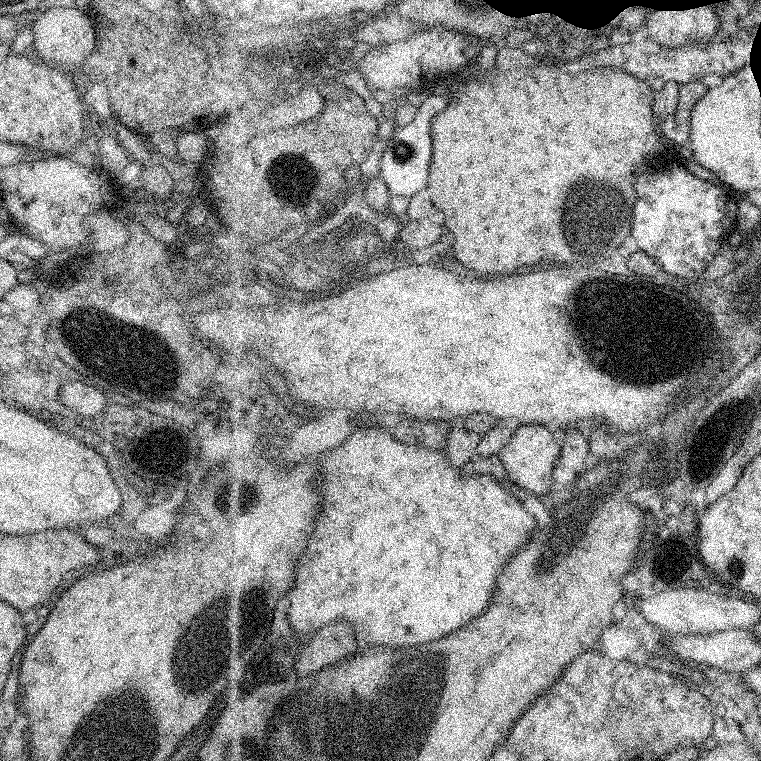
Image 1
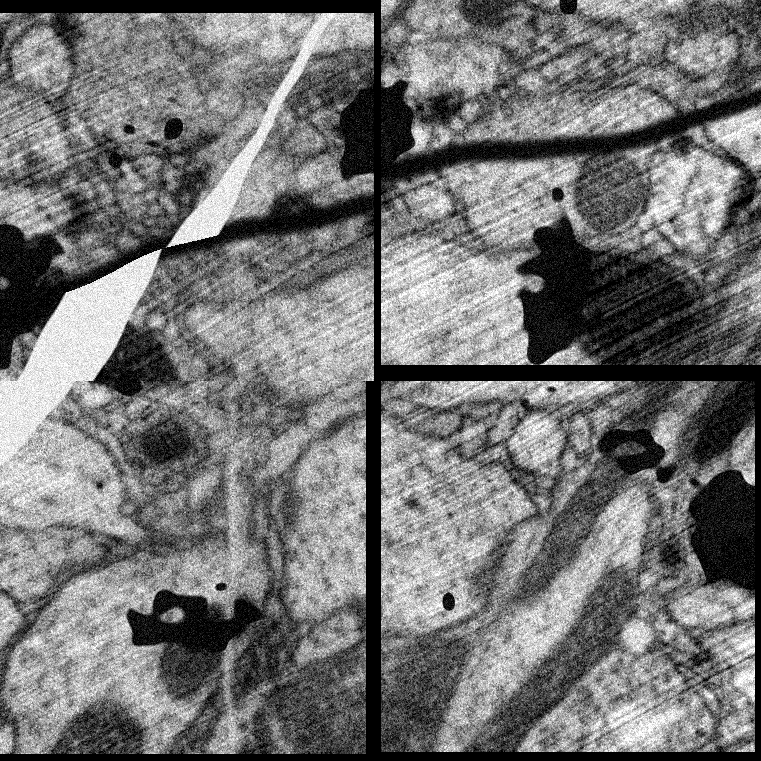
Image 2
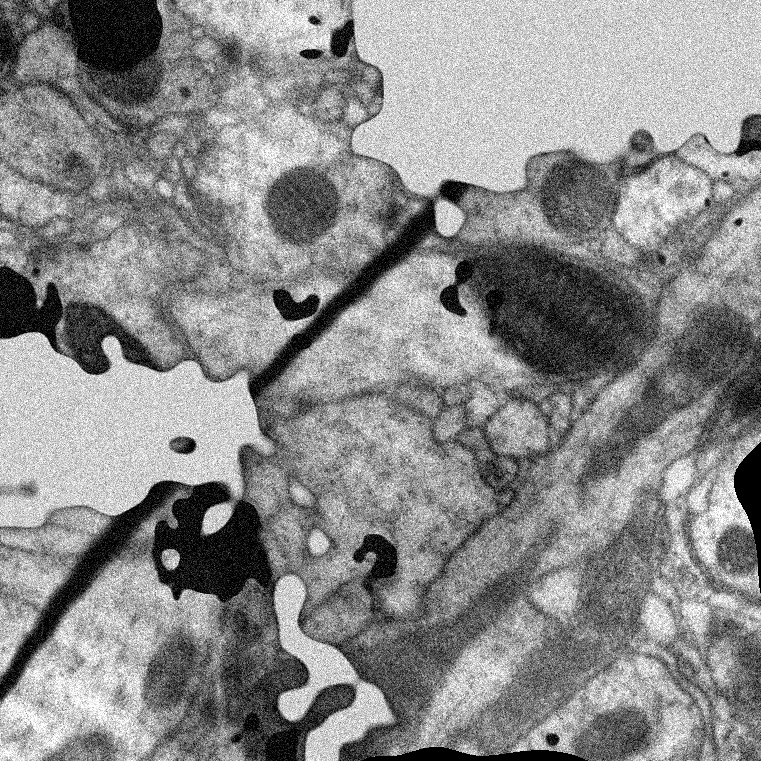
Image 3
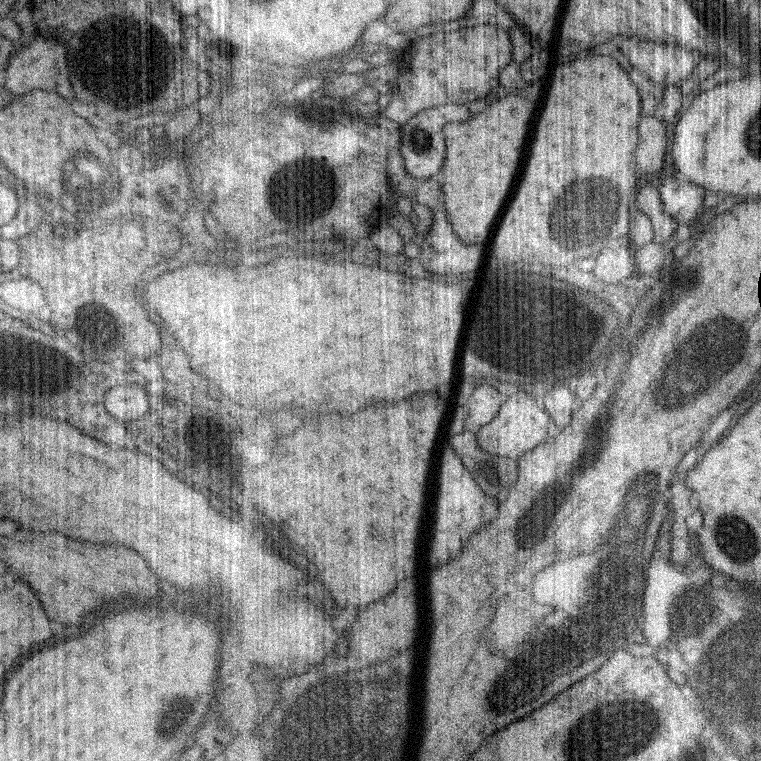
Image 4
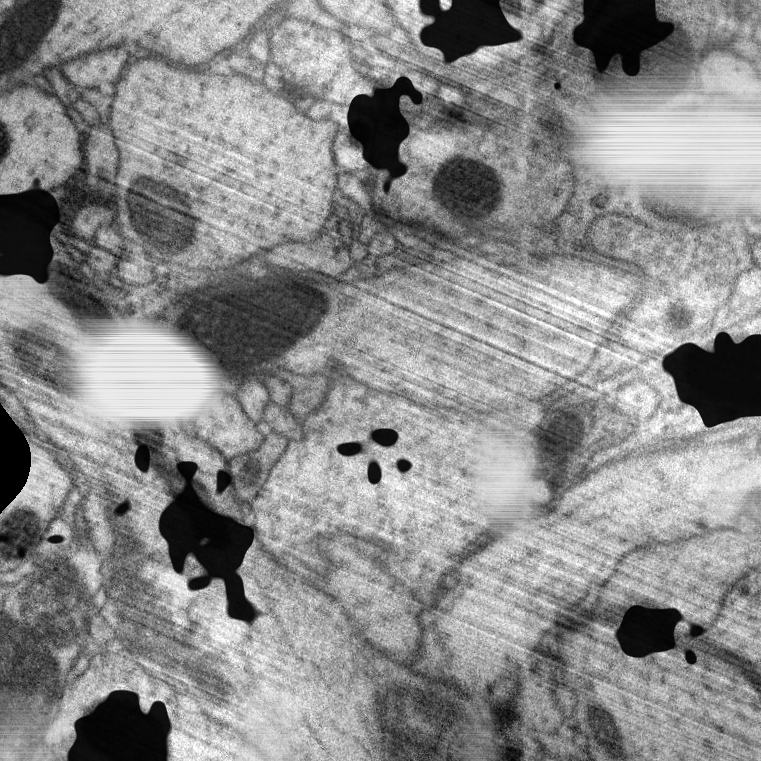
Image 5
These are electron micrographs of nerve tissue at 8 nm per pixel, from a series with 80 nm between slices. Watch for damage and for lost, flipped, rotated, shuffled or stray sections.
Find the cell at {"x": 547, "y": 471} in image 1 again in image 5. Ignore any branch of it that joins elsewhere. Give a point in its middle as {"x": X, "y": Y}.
{"x": 222, "y": 422}

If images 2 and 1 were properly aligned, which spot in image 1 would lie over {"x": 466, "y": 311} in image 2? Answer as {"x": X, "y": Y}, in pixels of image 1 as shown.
{"x": 452, "y": 332}

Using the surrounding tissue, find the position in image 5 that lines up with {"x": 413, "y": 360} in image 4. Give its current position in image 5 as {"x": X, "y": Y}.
{"x": 363, "y": 357}

